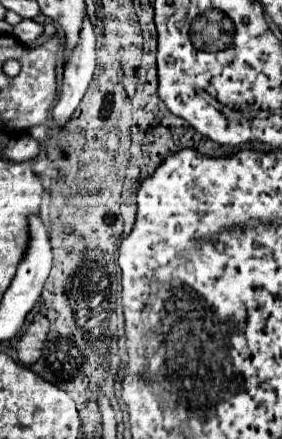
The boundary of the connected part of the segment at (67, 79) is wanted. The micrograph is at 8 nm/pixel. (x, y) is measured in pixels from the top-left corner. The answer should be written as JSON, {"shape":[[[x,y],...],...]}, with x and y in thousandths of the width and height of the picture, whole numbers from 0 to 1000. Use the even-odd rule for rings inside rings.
{"shape":[[[305,39],[270,121],[255,121],[255,139],[241,139],[241,157],[227,157],[227,189],[220,189],[213,221],[184,248],[184,271],[206,294],[234,289],[234,280],[248,276],[255,257],[270,253],[277,235],[291,230],[291,221],[326,185],[333,153],[340,153],[333,112],[340,112],[340,84],[333,84],[326,57]]]}

